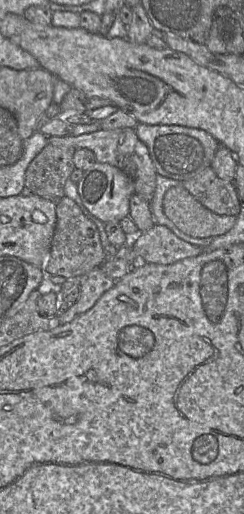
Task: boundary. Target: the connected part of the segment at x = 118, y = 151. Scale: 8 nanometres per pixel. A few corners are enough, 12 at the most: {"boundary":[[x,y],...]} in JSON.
{"boundary":[[133,128],[50,136],[48,144],[91,150],[129,176],[151,202],[156,170]]}

